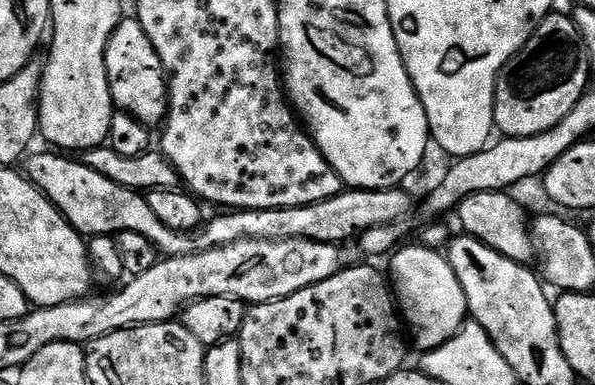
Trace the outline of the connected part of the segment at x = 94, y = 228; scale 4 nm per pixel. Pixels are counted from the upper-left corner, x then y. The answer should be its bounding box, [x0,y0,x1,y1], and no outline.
[25,152,411,255]

